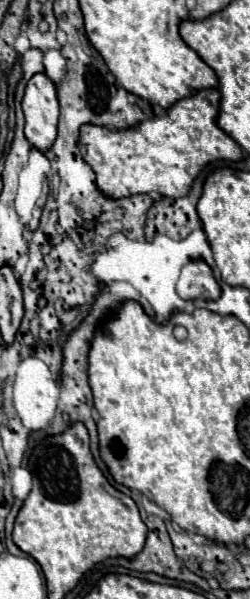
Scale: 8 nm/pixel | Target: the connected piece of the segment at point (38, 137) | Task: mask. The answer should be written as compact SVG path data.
M36 73L28 81L22 97L26 117L26 139L40 151L48 151L56 139L58 99L56 85L46 73Z

